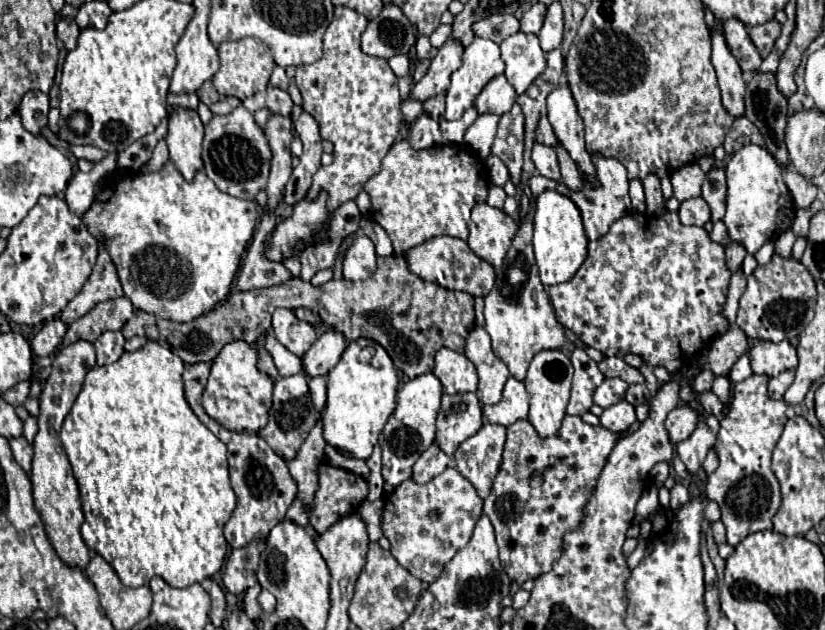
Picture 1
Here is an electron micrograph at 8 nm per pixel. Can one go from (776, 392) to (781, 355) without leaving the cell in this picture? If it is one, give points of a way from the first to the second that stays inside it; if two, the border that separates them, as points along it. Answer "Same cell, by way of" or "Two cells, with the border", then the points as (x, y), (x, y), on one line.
Two cells, with the border (769, 378), (778, 376), (778, 374), (781, 374), (782, 372), (784, 372), (784, 370), (795, 371)

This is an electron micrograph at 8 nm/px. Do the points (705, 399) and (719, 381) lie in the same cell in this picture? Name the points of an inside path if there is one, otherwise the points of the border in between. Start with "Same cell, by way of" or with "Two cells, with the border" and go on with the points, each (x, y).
Two cells, with the border (711, 391), (714, 392), (716, 396), (718, 396), (719, 400), (723, 404), (722, 413), (724, 417)

